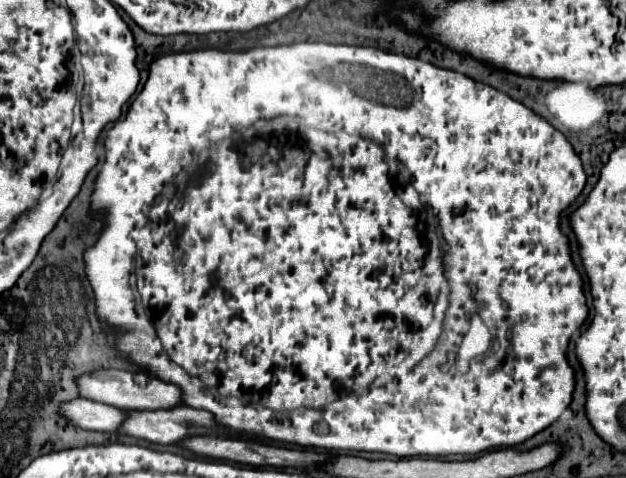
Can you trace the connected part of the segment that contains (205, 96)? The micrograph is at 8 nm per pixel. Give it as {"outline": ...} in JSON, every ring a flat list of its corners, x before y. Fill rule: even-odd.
{"outline":[[293,43,293,45,279,45,279,47,255,47,255,49,249,49,249,51,217,51,217,49,205,49,205,51,191,51,191,53,177,53,177,55,165,55,165,57,159,57,157,61,151,63,151,69,149,69,149,79,143,87,143,91,139,93,139,97,131,103,129,111,127,111,127,117,117,121,113,125,113,129,107,133,107,141,105,141,105,163,101,165,101,171,99,171,99,177,97,177,97,183,95,183,95,207,105,207,105,211,109,213,107,215,107,231,103,231,99,243,95,243,95,247,91,251,87,251,87,277,91,279,91,285,95,287,95,299,97,299,97,309,99,309,99,319,107,321,109,325,113,325,119,333,113,337,115,339,115,345,119,347,119,351,123,351,123,355,127,355,133,363,141,363,145,365,149,371,153,371,159,379,167,379,175,385,181,387,183,391,183,399,187,399,187,405,189,407,195,407,195,409,205,409,205,411,211,411,217,419,217,423,223,423,225,427,229,427,231,431,237,431,237,433,249,433,249,435,257,435,257,437,265,437,265,439,273,439,273,441,285,441,285,443,295,443,295,445,301,445,301,447,315,447,315,449,325,449,325,451,371,451,371,453,389,453,389,455,397,455,397,457,413,457,413,455,429,455,429,457,439,457,439,455,453,455,453,453,459,453,459,455,471,455,471,453,481,453,481,451,487,451,487,449,495,449,495,447,513,447,517,443,523,443,525,439,537,435,539,431,543,431,545,427,549,427,551,423,555,423,561,413,569,407,571,399,573,399,573,391,575,391,575,371,573,367,569,365,567,361,567,347,569,347,569,341,571,337,575,335,575,331,587,321,589,317,589,307,587,307,587,297,583,293,583,277,581,273,577,271,575,263,573,263,573,257,571,257,571,249,569,249,569,239,563,235,561,231,561,213,579,197,579,193,583,191,585,187,585,173,583,173,583,167,581,167,581,161,579,157,575,155,571,143,565,139,563,133,559,133,555,127,551,127,543,117,535,115,531,109,527,109,525,105,521,105,519,101,513,101,511,97,503,95,501,91,493,89,493,87,487,87,483,83,477,83,473,81,471,77,467,75,461,75,461,73,455,73,455,71,449,71,449,69,441,69,441,67,435,67,431,63,425,63,425,61,419,61,419,59,411,59,411,57,405,57,405,55,395,55,395,53,385,53,381,49,373,49,373,47,349,47,349,45,329,45,329,43],[286,119,301,119,300,125,288,125],[215,143,215,157,209,157,203,165,195,167,195,175,191,175,191,179,195,179,195,183,185,183,183,187,173,187,169,191,169,195,163,197,163,203,171,203,171,199,183,199,183,203,195,203,197,209,189,209,189,205,177,205,175,211,171,213,165,213,161,221,153,223,151,219,147,221,147,225,143,229,137,231,137,259,135,259,135,275,137,275,137,291,141,293,141,301,145,305,145,309,141,307,141,311,137,309,137,303,135,303,135,295,131,291,131,285,129,285,129,275,131,275,131,259,135,255,136,240,133,238,133,231,135,231,135,225,141,223,141,217,145,217,143,213,147,213,149,216,149,210,155,202,155,197,162,193,163,185,167,183,173,183,177,173,185,167,189,167,191,163,191,157,195,153,199,153,201,149,207,149],[379,145,391,145,395,151,397,151,397,159,401,161,401,165,411,173,411,187,399,173,397,173,397,165,395,161,387,159,385,157,385,151,383,147],[421,203,427,203,433,213,437,215,437,221,441,225,441,231,443,235,439,235,439,227,435,227,435,215,431,213,425,213,425,235,423,235,423,205],[451,293,473,293,471,297,471,303,459,303,459,299,453,299,453,307,449,305,449,295],[475,301,493,301,493,303,507,303,507,315,509,315,509,341,507,341,507,325,499,325,499,323,493,323,491,325,491,331,493,331,493,337,495,337,495,343,491,347,491,351,487,351,485,355,481,357,475,357,471,361,471,375,467,373,459,373,455,369,455,365,449,365,449,359,446,354,441,353,442,357,439,359,439,355,435,353,437,348,448,348,454,349,459,346,463,335,467,332,471,314,466,311,466,308,461,305,467,305,467,307,475,307],[460,316,466,316,465,324,459,325]]}

